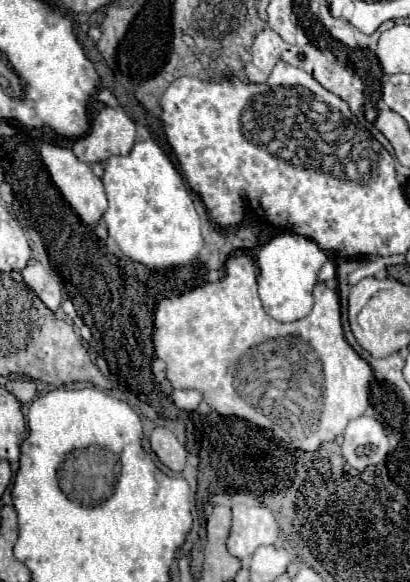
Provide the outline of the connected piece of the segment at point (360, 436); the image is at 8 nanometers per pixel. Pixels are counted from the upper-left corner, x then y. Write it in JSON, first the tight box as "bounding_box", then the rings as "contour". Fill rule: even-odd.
{"bounding_box":[341,416,389,470],"contour":[[[361,416],[347,426],[341,448],[349,466],[365,470],[369,464],[379,464],[387,458],[389,436],[379,418]]]}

